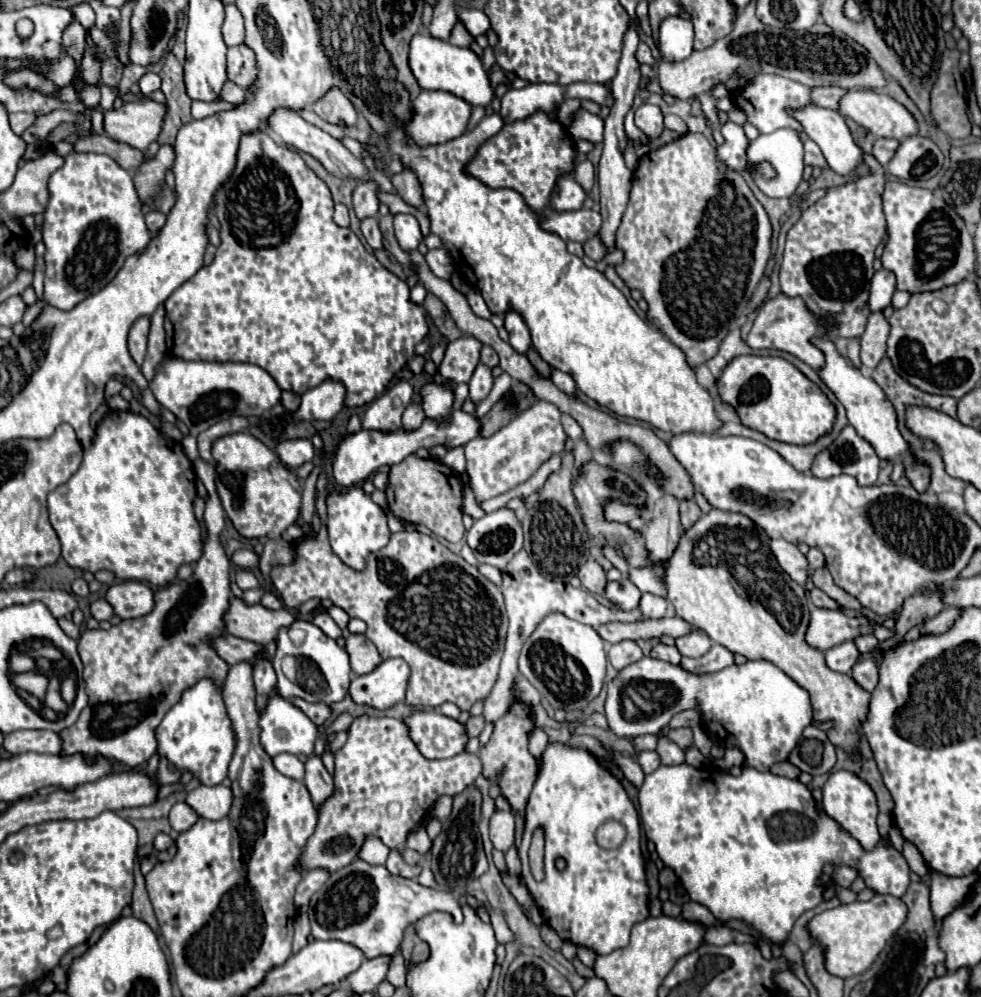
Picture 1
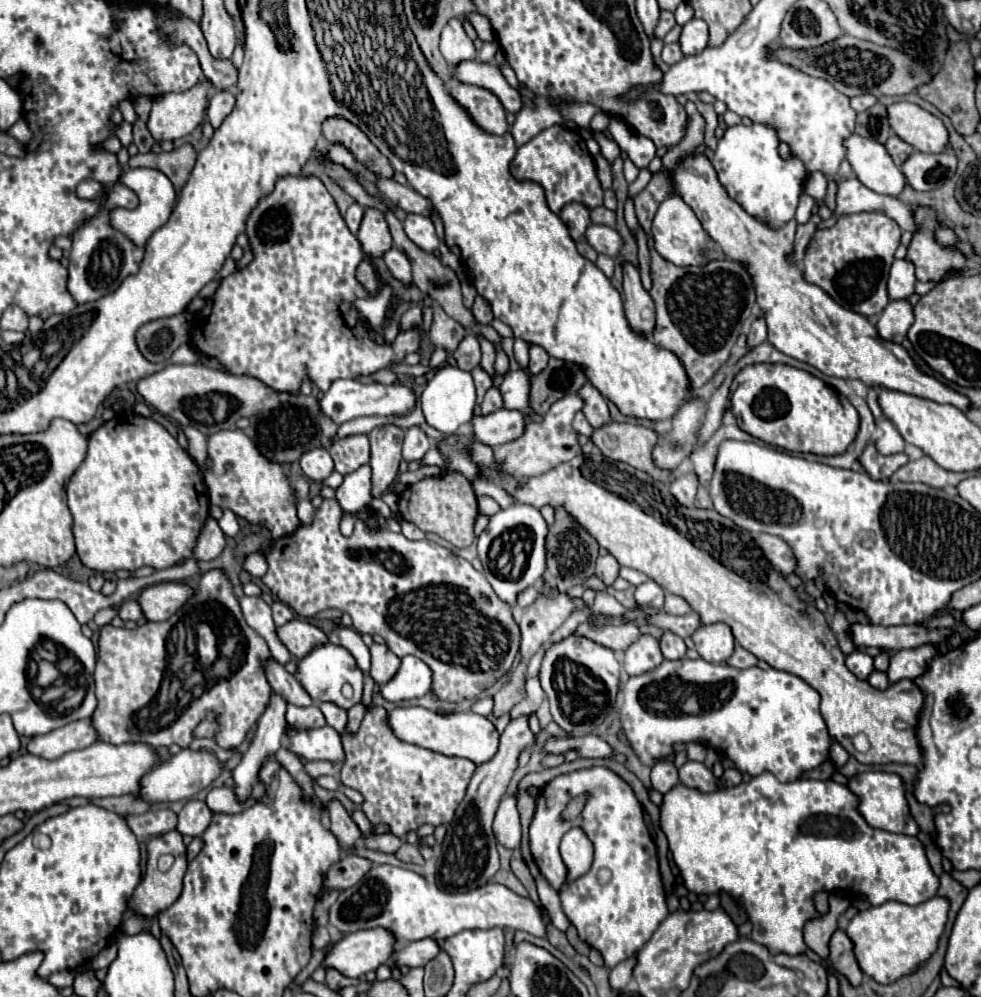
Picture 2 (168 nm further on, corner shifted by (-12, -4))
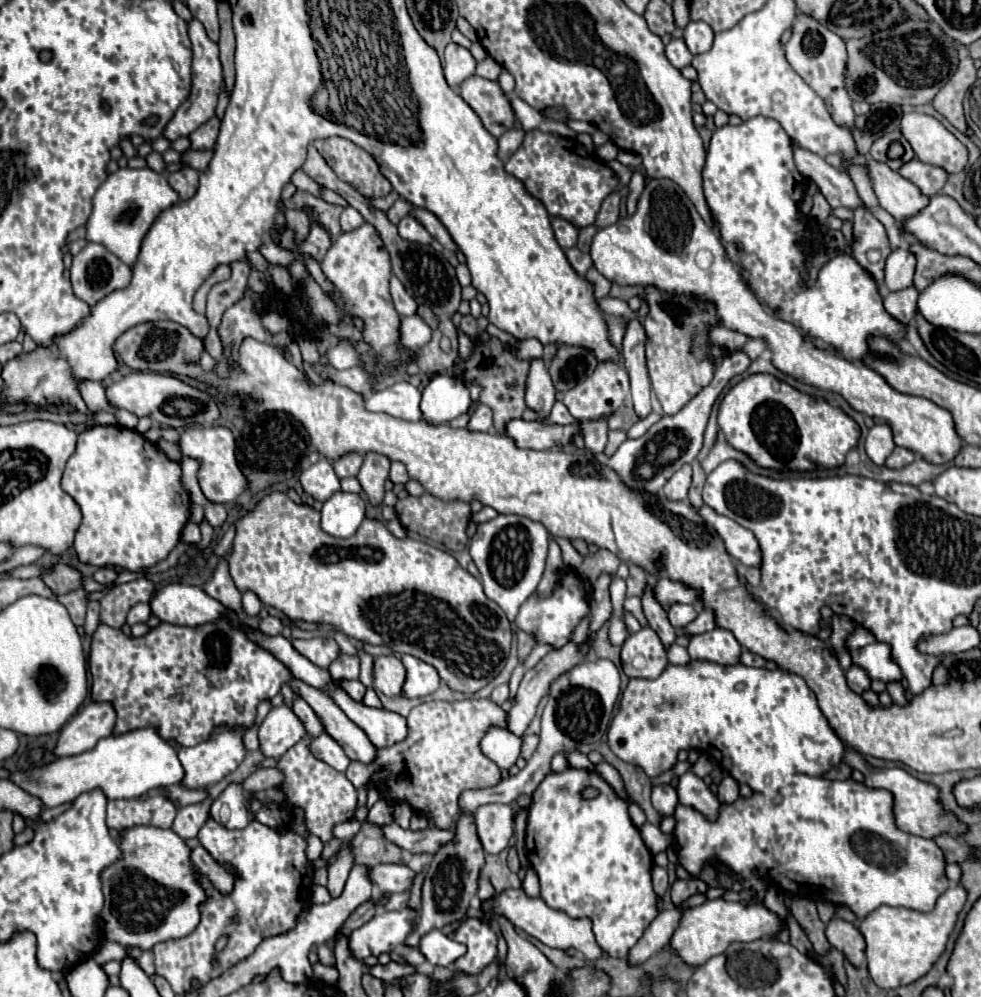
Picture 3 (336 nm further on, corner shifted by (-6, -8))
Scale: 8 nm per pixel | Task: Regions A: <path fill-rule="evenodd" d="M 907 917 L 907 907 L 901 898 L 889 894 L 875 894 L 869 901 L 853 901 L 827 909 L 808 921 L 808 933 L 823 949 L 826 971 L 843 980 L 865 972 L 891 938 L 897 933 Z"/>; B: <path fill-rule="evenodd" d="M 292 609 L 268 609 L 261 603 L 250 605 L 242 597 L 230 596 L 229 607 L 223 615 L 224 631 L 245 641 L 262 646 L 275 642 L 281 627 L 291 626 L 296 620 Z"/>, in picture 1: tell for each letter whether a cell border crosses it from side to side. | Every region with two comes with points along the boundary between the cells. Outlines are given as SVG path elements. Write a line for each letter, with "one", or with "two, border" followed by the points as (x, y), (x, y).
A: one
B: one

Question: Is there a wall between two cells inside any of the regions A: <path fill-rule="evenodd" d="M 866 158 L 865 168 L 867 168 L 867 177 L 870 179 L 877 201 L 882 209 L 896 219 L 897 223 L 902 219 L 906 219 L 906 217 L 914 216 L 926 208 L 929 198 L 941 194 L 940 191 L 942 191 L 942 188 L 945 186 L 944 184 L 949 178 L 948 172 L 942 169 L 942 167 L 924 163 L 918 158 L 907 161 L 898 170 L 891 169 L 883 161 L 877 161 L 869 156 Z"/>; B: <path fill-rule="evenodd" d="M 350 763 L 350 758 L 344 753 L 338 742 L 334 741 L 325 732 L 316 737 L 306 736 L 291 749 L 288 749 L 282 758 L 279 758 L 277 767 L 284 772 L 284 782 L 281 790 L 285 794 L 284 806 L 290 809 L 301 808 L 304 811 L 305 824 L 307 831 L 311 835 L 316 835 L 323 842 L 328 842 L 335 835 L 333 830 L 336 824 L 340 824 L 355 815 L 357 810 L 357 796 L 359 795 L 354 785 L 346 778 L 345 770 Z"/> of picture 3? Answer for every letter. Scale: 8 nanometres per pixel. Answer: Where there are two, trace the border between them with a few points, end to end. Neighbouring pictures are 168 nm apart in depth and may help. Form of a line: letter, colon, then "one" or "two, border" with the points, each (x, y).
A: two, border (897, 172), (907, 178), (928, 198)
B: two, border (311, 737), (308, 749), (319, 759), (344, 772)

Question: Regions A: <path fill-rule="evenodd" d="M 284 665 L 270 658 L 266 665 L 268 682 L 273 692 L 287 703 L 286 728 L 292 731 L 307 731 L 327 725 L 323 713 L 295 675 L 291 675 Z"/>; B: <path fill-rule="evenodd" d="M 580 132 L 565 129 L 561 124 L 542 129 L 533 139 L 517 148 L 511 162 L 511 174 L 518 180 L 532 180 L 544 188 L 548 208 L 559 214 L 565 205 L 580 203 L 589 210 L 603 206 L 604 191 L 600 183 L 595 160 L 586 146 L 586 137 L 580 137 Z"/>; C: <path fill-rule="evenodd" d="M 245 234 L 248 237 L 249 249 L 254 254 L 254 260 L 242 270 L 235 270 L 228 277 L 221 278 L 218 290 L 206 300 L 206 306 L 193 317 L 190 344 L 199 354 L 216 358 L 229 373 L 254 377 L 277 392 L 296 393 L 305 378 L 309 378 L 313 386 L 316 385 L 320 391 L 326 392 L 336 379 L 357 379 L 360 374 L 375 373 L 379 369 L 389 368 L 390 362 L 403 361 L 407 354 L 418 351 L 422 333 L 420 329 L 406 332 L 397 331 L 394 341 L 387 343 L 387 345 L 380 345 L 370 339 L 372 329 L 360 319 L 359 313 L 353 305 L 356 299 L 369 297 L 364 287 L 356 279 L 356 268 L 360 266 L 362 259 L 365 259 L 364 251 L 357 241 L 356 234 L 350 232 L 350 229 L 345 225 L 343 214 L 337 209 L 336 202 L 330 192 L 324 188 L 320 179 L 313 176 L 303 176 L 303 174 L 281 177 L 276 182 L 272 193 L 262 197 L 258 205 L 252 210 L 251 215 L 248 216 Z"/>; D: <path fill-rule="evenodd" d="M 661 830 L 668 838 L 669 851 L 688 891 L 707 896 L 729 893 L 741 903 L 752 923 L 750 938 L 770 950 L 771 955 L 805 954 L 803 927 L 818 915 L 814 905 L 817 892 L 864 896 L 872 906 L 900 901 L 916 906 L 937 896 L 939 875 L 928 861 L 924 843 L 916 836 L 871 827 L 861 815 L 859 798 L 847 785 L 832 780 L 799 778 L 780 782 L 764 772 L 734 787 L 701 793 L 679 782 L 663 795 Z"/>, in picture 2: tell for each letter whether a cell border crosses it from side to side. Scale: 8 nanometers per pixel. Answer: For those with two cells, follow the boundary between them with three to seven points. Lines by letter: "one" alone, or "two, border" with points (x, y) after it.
A: two, border (287, 704), (290, 703), (297, 706), (315, 704)
B: one
C: one
D: one

